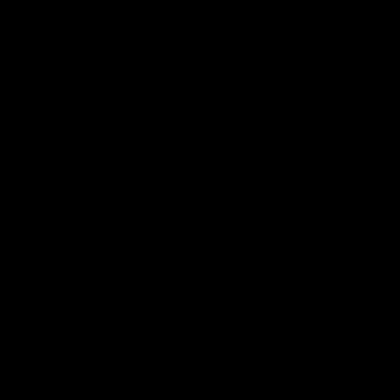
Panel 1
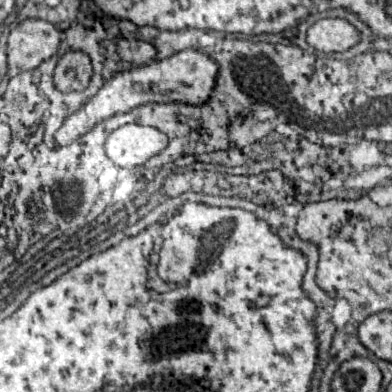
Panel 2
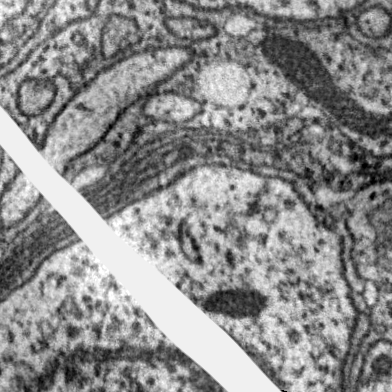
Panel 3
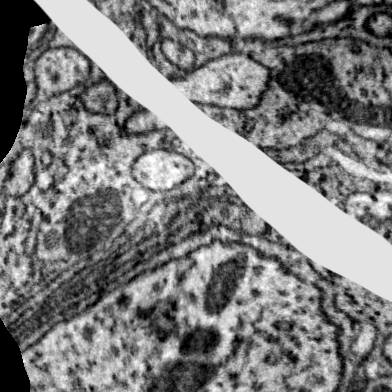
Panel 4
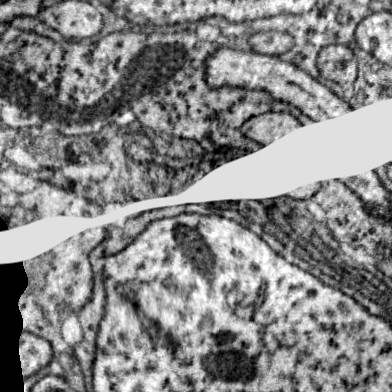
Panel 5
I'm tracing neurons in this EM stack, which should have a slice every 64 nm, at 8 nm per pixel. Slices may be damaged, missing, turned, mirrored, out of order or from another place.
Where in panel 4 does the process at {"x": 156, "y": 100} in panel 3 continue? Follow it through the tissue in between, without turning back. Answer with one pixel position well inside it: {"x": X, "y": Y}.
{"x": 159, "y": 171}

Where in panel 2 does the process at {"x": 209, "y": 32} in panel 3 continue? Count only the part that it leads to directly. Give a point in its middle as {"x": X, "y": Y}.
{"x": 139, "y": 54}

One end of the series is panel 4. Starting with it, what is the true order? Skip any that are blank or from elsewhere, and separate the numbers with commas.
4, 2, 5, 3

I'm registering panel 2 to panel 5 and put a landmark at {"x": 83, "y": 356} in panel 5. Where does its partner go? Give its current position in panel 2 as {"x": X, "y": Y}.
{"x": 335, "y": 329}

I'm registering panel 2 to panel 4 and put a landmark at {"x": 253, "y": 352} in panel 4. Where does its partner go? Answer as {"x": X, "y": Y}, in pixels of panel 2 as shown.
{"x": 230, "y": 327}

